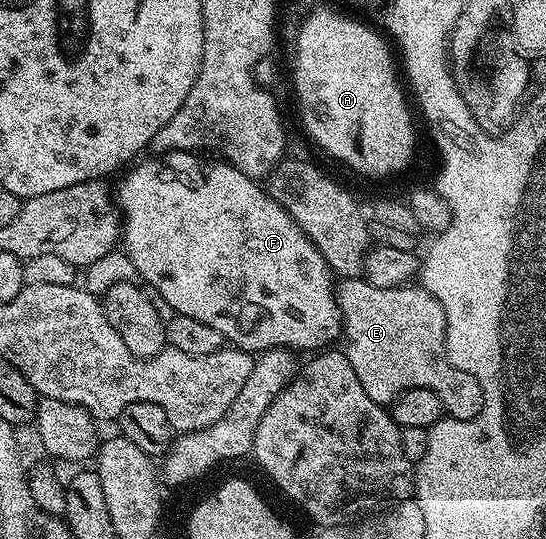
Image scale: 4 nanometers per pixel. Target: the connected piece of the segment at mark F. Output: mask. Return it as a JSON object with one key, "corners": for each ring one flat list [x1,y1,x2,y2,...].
{"corners":[[168,151,154,158,158,159,143,158,141,161,135,162,125,172,127,175,123,177,118,191,116,187,116,207,122,218,120,239,124,244,124,252,131,259,141,280,144,279,151,283,158,290,159,296,157,295,157,298,163,304,166,302,174,315,196,317,196,321,204,321,204,325,212,325,212,329,217,329,227,344,251,353,261,353,271,349,289,349,295,353,301,353,301,351,314,353,333,344,330,342,341,336,342,314,338,308,338,301,334,297,336,279,330,266,324,261,324,257,318,252,313,241,302,232,300,225,296,225,296,221,292,221,290,214,272,198,270,192,259,180,249,179,231,163,225,161,209,163,206,160,209,158,199,157,188,151]]}

